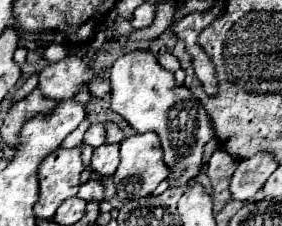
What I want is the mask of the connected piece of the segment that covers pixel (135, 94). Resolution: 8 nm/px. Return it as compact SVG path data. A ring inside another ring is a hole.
M132 50L122 54L112 64L110 84L112 84L112 90L110 90L112 110L118 112L136 132L144 134L152 130L160 136L164 162L174 170L170 174L170 178L174 180L172 186L182 186L194 174L198 174L202 164L202 148L214 136L214 130L204 108L178 110L180 102L192 100L194 94L184 86L178 88L174 82L174 74L164 70L150 50Z

